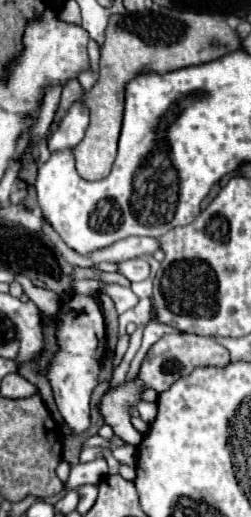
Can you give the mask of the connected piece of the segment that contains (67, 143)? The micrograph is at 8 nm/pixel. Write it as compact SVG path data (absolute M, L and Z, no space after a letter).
M75 102L67 112L67 116L63 118L59 130L49 140L49 152L61 152L77 146L85 136L87 124L89 124L89 110L81 102Z

